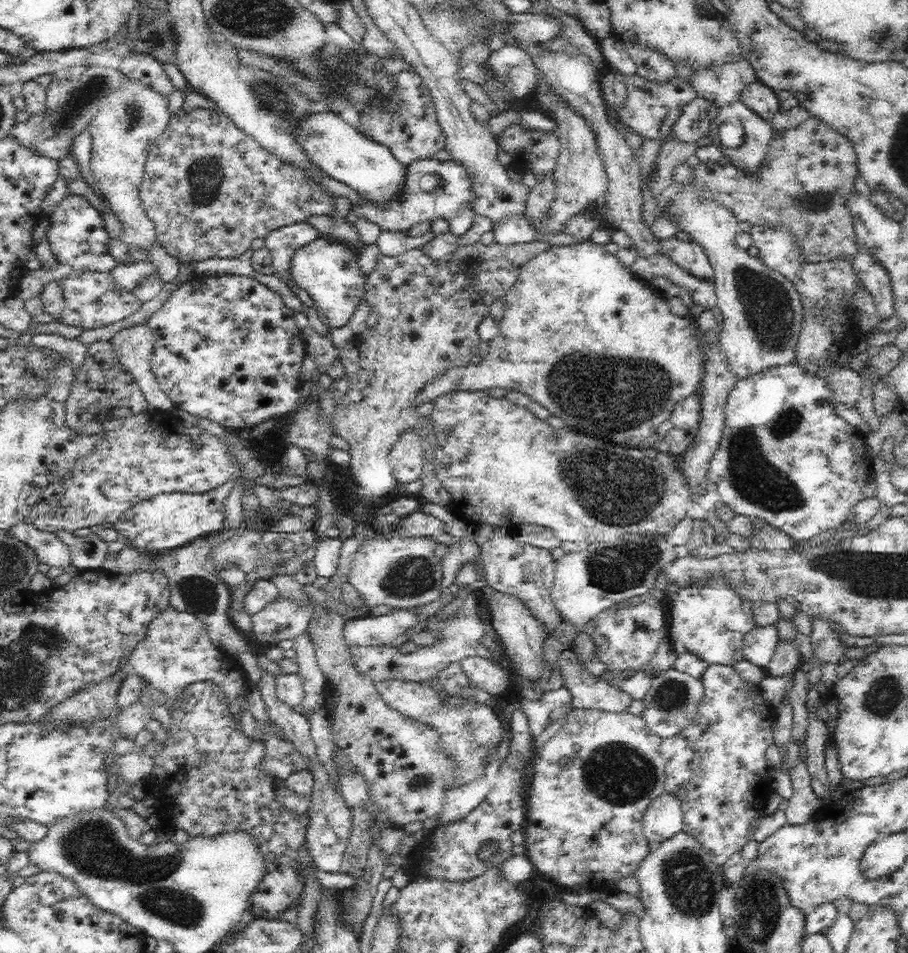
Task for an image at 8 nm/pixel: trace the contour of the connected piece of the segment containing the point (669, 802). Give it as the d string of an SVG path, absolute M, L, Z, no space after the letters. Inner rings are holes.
M670 793L654 799L643 816L643 835L652 853L684 827L681 800Z

